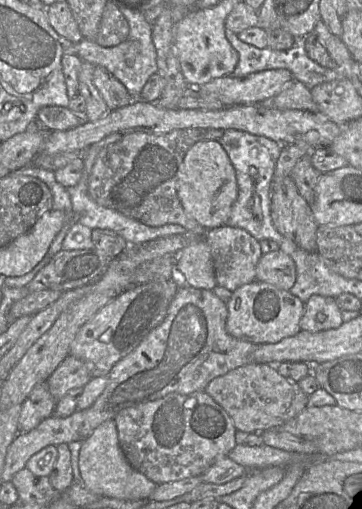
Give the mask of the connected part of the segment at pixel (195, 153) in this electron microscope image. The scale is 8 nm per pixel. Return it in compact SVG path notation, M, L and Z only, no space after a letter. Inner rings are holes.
M199 141L187 151L179 171L177 195L186 214L204 229L226 224L238 197L238 186L235 169L218 141Z

